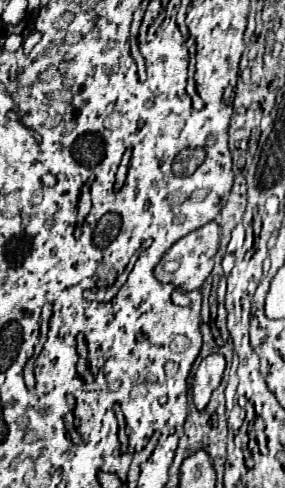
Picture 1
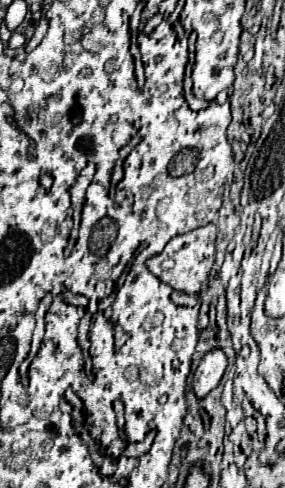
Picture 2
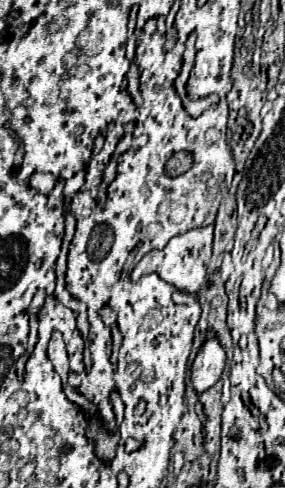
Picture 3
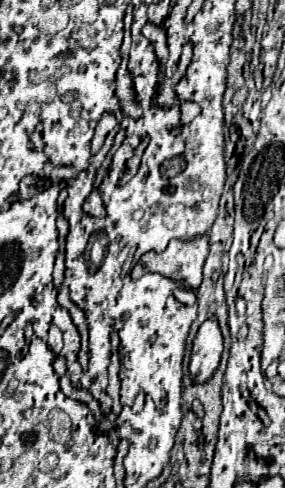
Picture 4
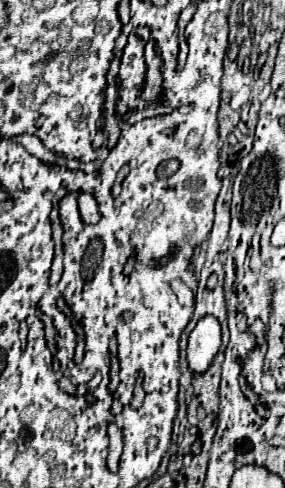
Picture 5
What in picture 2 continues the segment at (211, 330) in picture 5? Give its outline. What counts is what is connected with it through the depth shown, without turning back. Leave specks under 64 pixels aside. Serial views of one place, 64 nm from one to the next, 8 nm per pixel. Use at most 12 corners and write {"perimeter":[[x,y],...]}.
{"perimeter":[[222,350],[200,360],[192,378],[198,400],[220,384],[226,364]]}

